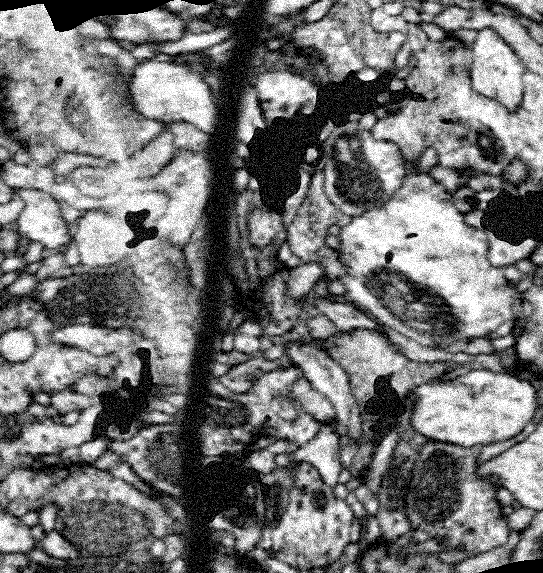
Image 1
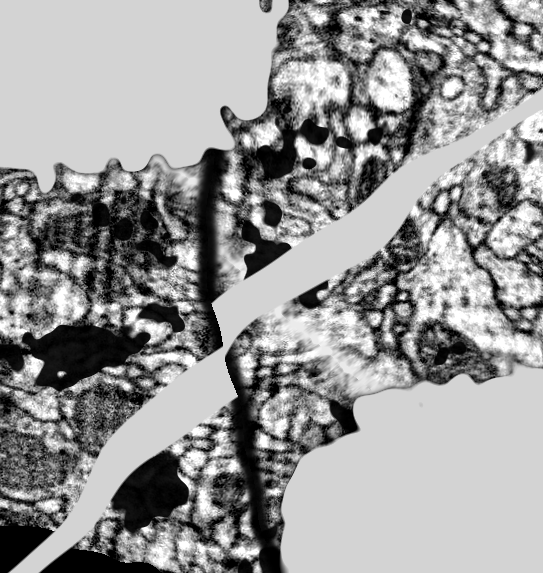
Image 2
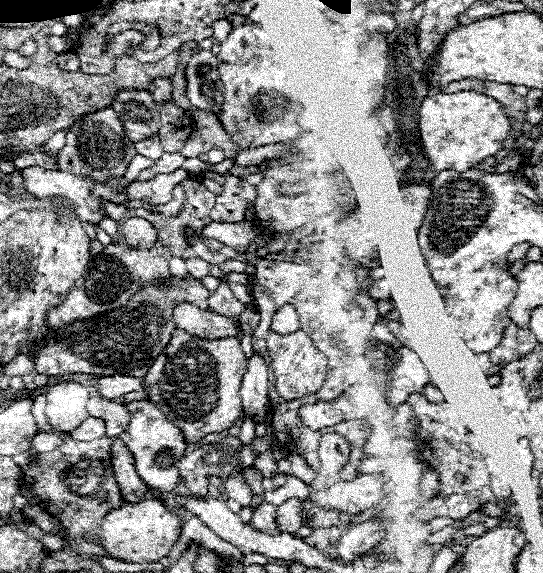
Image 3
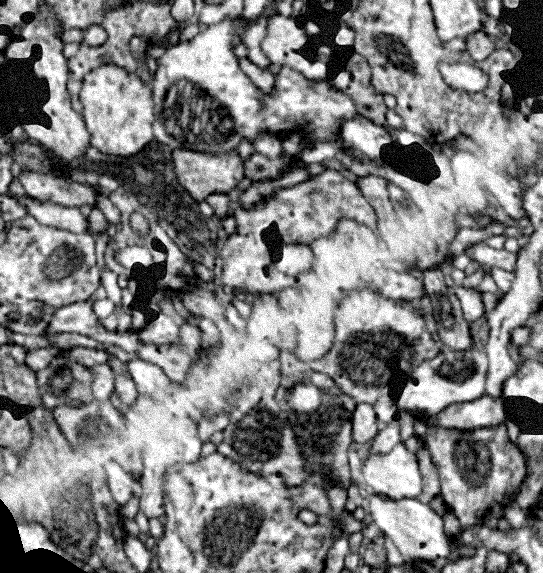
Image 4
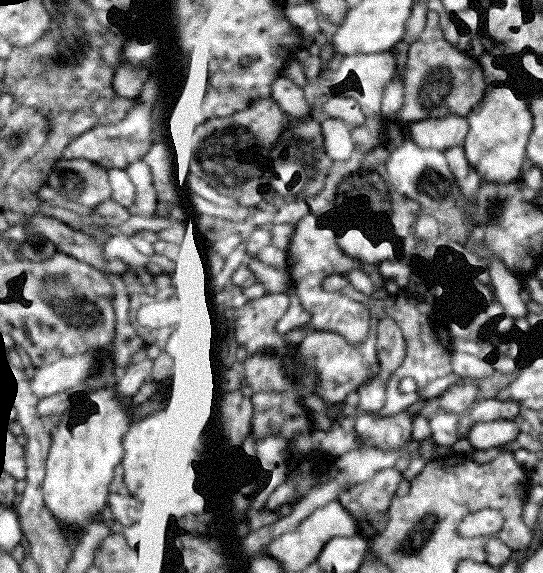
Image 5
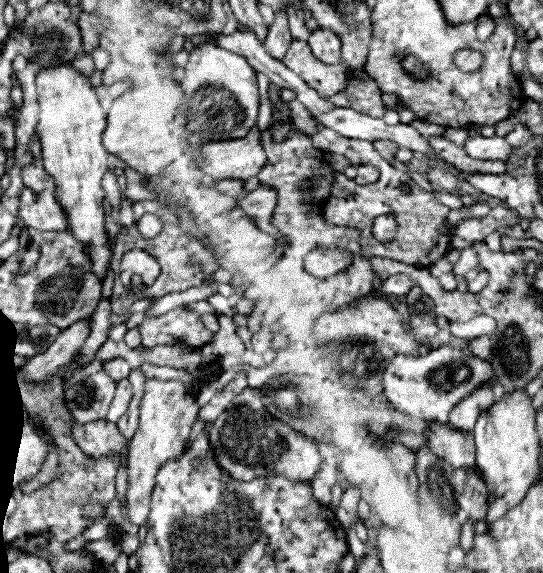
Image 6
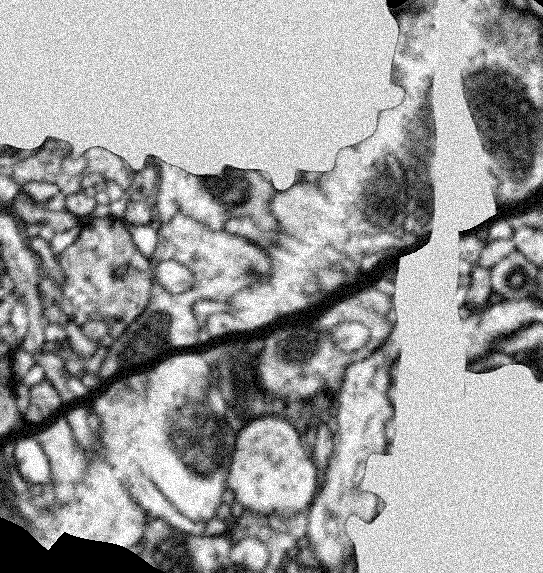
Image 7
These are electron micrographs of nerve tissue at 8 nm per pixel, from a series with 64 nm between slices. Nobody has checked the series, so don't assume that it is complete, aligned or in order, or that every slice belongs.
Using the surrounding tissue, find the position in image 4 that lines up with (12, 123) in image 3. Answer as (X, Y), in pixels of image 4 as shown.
(90, 513)

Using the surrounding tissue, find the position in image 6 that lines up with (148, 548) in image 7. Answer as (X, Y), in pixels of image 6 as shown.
(218, 1)

